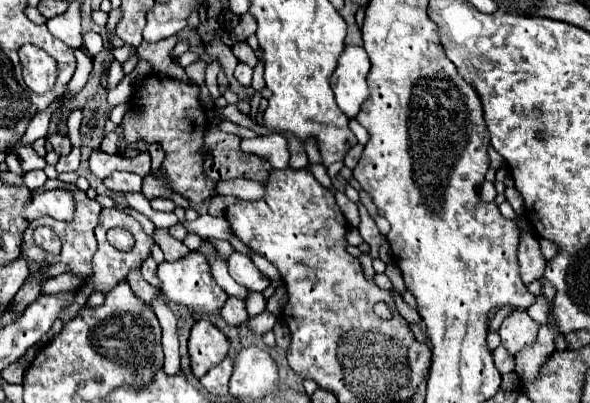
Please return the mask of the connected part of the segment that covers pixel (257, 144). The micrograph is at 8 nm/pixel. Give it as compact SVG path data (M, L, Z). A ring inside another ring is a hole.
M279 134L257 136L253 140L241 140L241 150L247 154L265 156L273 168L287 168L289 166L287 140Z

